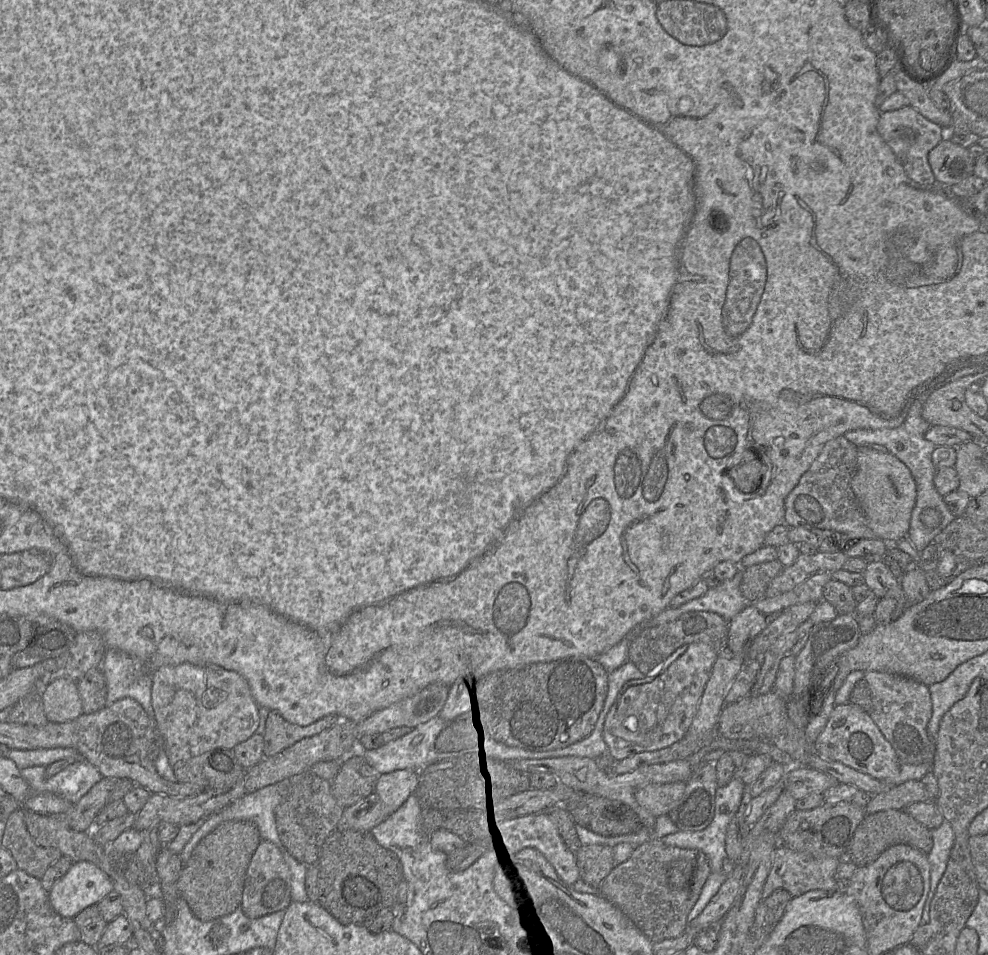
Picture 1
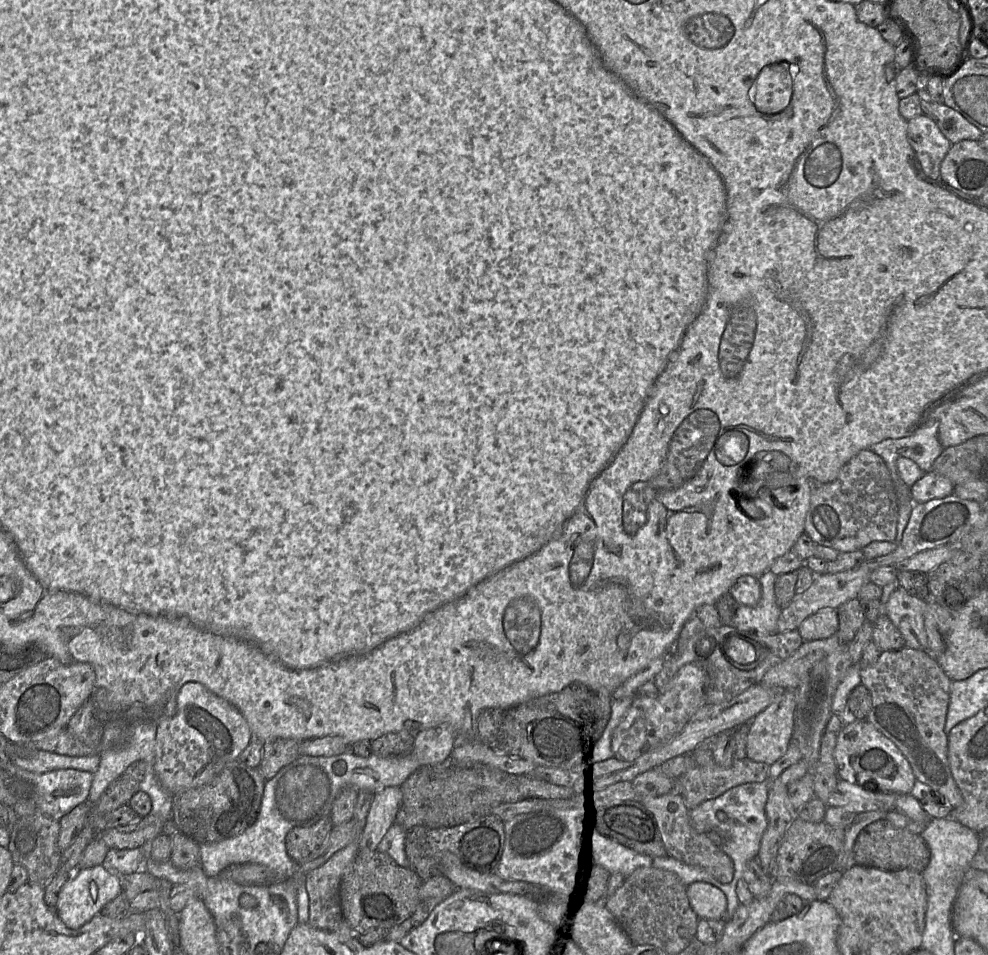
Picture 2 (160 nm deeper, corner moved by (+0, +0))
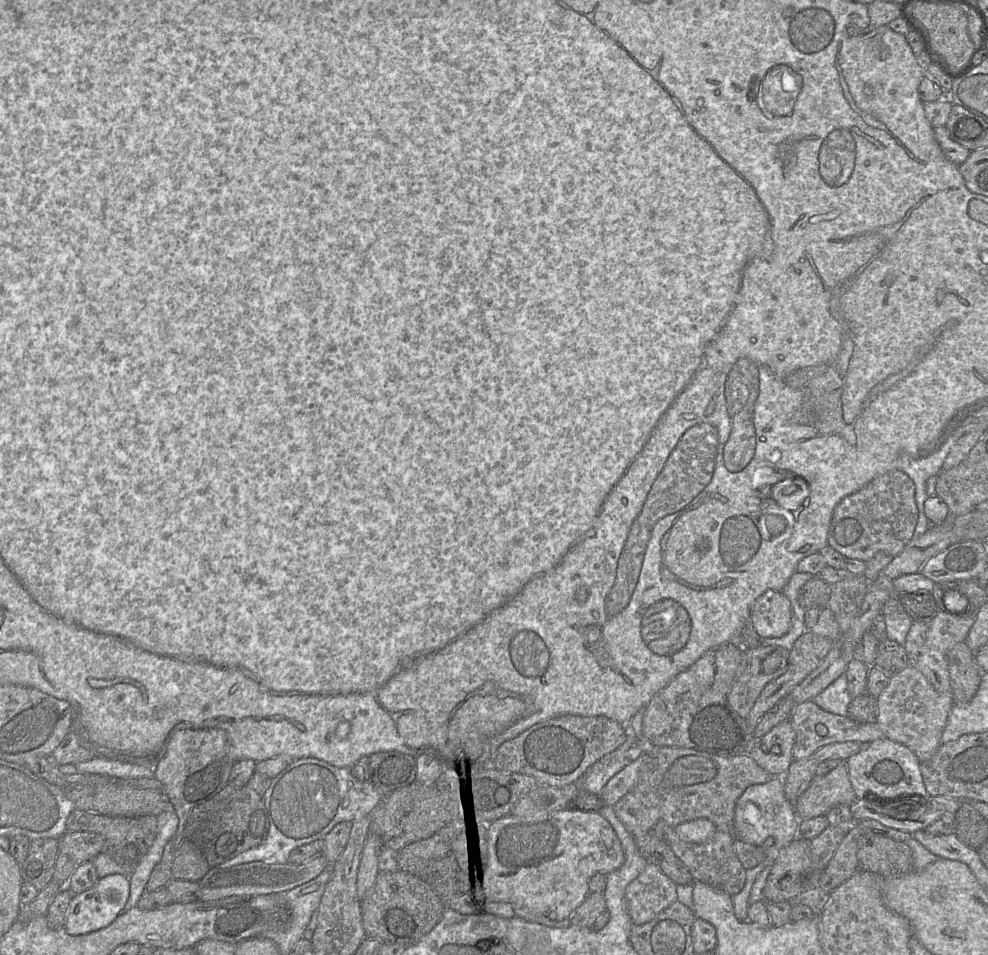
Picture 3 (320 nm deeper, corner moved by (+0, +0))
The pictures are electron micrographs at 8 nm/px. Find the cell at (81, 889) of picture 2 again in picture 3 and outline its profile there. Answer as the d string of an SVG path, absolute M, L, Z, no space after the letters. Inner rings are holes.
M112 874L99 878L90 889L72 896L63 928L70 935L83 935L105 928L124 911L129 897L129 878L125 874Z

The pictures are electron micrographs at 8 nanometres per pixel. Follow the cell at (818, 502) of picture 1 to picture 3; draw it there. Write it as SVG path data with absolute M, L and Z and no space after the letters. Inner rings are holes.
M893 469L839 502L832 515L828 546L846 558L864 562L878 552L897 556L914 538L918 515L915 484L907 474Z

